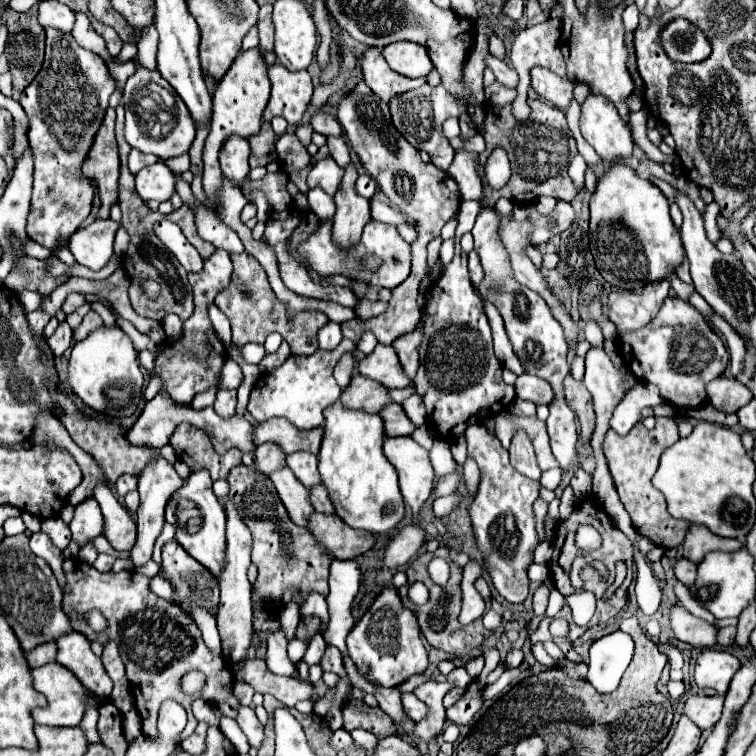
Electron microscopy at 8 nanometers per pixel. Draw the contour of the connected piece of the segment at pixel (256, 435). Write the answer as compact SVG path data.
M270 418L254 426L252 442L256 446L264 442L278 444L280 450L286 454L292 454L296 450L308 450L312 454L318 454L320 442L322 442L322 428L298 430L298 428L292 428L292 424L288 424L288 420L284 418Z

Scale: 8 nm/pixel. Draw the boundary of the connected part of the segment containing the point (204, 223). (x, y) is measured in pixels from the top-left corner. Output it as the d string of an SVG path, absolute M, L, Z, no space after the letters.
M196 206L196 226L198 232L204 240L208 240L210 244L216 244L218 248L230 252L230 254L240 254L244 252L244 246L240 242L240 238L236 236L236 232L232 232L228 226L220 224L216 220L216 212L210 212L202 206Z

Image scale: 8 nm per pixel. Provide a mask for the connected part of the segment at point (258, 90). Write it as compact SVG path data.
M260 48L242 52L230 66L230 70L222 76L222 80L216 84L214 92L214 106L212 106L212 122L210 132L204 142L204 190L208 194L208 204L216 206L216 184L222 180L222 170L218 164L218 152L224 146L224 142L230 136L242 136L250 138L256 134L262 126L262 112L266 108L266 102L270 98L270 80L266 76L266 64L260 56Z

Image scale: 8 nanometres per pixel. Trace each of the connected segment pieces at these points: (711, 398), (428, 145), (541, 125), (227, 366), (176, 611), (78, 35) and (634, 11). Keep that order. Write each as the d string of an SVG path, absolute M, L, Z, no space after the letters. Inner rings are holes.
M720 376L706 384L706 398L708 404L714 406L716 410L732 414L744 404L748 404L752 400L752 394L748 392L748 388L744 388L742 382Z
M424 84L422 88L404 92L404 96L396 96L396 100L390 102L390 112L392 112L394 126L402 132L402 136L418 150L426 150L430 154L434 166L438 166L440 170L446 170L452 164L454 156L452 156L452 148L448 144L446 136L442 134L442 122L450 116L464 114L466 108L456 100L456 96L446 92L446 88L442 84L438 84L436 88Z
M528 98L528 106L532 108L532 114L528 120L516 120L512 116L512 106L484 106L484 124L482 124L482 136L486 140L486 150L478 154L477 171L483 178L483 203L488 206L494 206L494 202L504 196L508 200L528 204L536 202L538 196L552 196L560 198L566 202L572 202L578 194L576 184L570 180L566 168L568 160L572 160L578 150L574 136L566 124L566 116L562 110L538 100L538 98ZM494 146L502 146L510 158L512 164L512 178L510 182L494 192L484 177L484 164L488 154L494 150Z
M226 360L222 368L219 389L237 389L242 381L240 366L232 360Z
M64 560L62 570L66 574L66 588L64 588L64 600L62 600L62 610L70 618L72 628L76 632L82 632L88 638L98 638L98 642L104 646L104 638L114 640L118 644L122 662L126 666L126 678L132 684L132 694L136 702L136 710L142 718L142 732L148 738L158 738L156 730L156 718L158 718L158 708L164 700L176 700L178 704L184 706L188 712L188 734L194 732L196 728L196 718L192 716L190 702L194 698L202 698L214 706L224 702L228 694L232 694L232 674L226 666L226 662L218 656L214 656L202 636L198 626L190 616L184 616L180 608L172 602L166 602L158 598L150 590L150 578L144 574L130 574L130 572L120 572L120 574L100 574L94 566L88 566L86 562L80 560ZM88 610L100 610L106 620L108 620L108 632L98 636L92 632L92 628L82 620L82 614ZM198 670L206 676L206 684L200 692L196 694L186 694L182 690L182 678L184 674Z
M76 12L76 22L74 22L74 28L72 28L72 36L74 36L74 40L76 40L80 46L96 52L96 54L102 56L104 60L112 60L112 56L108 56L108 52L106 52L106 46L104 46L102 36L98 36L98 34L94 32L94 28L90 26L90 20L88 20L86 14Z
M630 4L630 6L624 10L622 22L624 22L624 30L626 30L628 34L632 34L634 28L638 28L638 8L636 8L636 4Z

